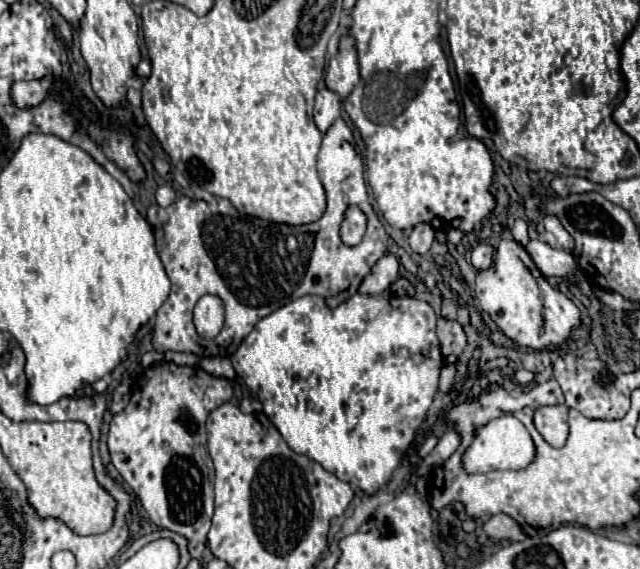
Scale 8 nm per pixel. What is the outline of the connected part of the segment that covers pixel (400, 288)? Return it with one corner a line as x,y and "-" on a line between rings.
404,278
396,280
390,290
392,290
392,294
396,294
396,296
414,296
414,286
412,286
408,280
404,280

